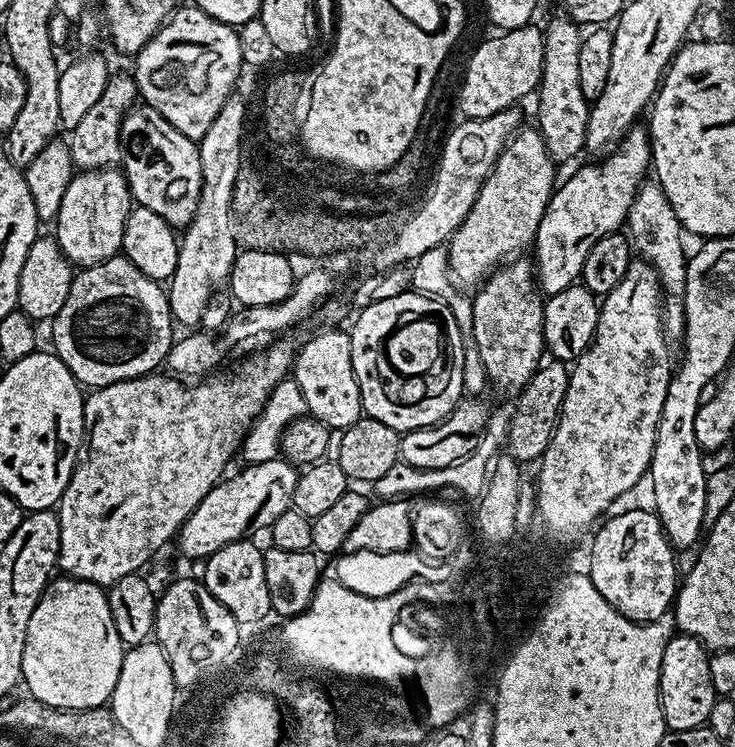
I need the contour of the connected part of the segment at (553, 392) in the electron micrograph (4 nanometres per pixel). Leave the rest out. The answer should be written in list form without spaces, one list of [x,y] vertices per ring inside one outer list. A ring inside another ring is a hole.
[[[555,358],[549,361],[549,364],[547,361],[537,368],[531,380],[520,389],[515,397],[516,409],[512,412],[512,421],[506,424],[506,446],[518,462],[525,462],[524,460],[536,462],[543,456],[552,440],[556,419],[560,417],[560,407],[566,398],[566,386],[570,375],[569,365]]]

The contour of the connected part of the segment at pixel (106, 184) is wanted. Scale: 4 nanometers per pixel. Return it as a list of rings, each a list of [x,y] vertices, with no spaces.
[[[119,167],[89,168],[73,175],[62,206],[54,221],[54,235],[60,249],[74,266],[89,268],[117,255],[124,246],[126,220],[132,213],[134,201],[128,180]]]

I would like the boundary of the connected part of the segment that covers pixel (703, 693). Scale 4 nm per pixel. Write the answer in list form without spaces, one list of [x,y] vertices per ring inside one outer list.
[[[684,633],[674,634],[663,648],[659,676],[660,704],[669,731],[703,727],[710,716],[717,694],[710,679],[709,653],[700,640]]]

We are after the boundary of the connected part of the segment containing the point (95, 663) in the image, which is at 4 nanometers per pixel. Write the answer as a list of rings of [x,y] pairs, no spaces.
[[[75,578],[53,579],[44,589],[44,596],[30,614],[28,637],[22,654],[23,687],[46,706],[67,709],[85,709],[105,706],[112,699],[112,691],[122,670],[126,645],[120,640],[110,614],[107,591],[89,580]]]

